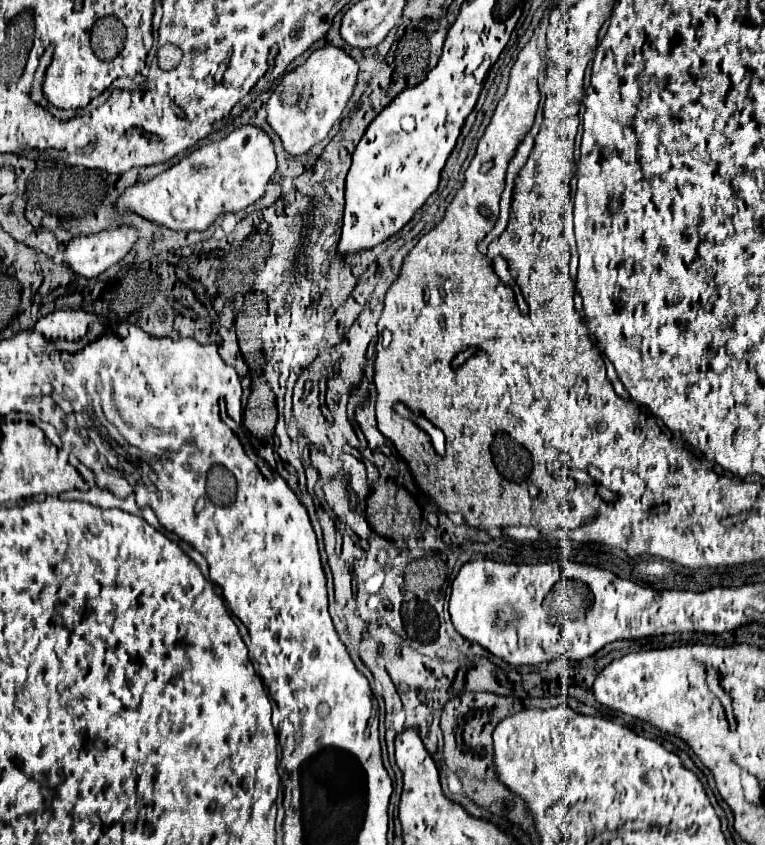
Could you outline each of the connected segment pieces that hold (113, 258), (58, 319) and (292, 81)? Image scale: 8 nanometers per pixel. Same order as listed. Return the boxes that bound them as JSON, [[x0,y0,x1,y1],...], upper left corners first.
[[64,226,136,278],[40,310,94,340],[268,44,358,154]]

